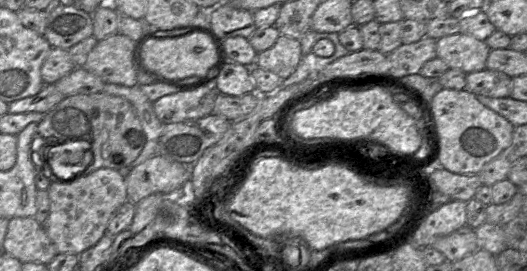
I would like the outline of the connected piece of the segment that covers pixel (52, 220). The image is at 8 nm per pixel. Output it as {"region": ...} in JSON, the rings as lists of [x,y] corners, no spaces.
{"region":[[[100,168],[69,183],[52,182],[47,189],[49,216],[43,227],[58,253],[79,255],[106,234],[112,216],[127,200],[125,178],[119,171]]]}

